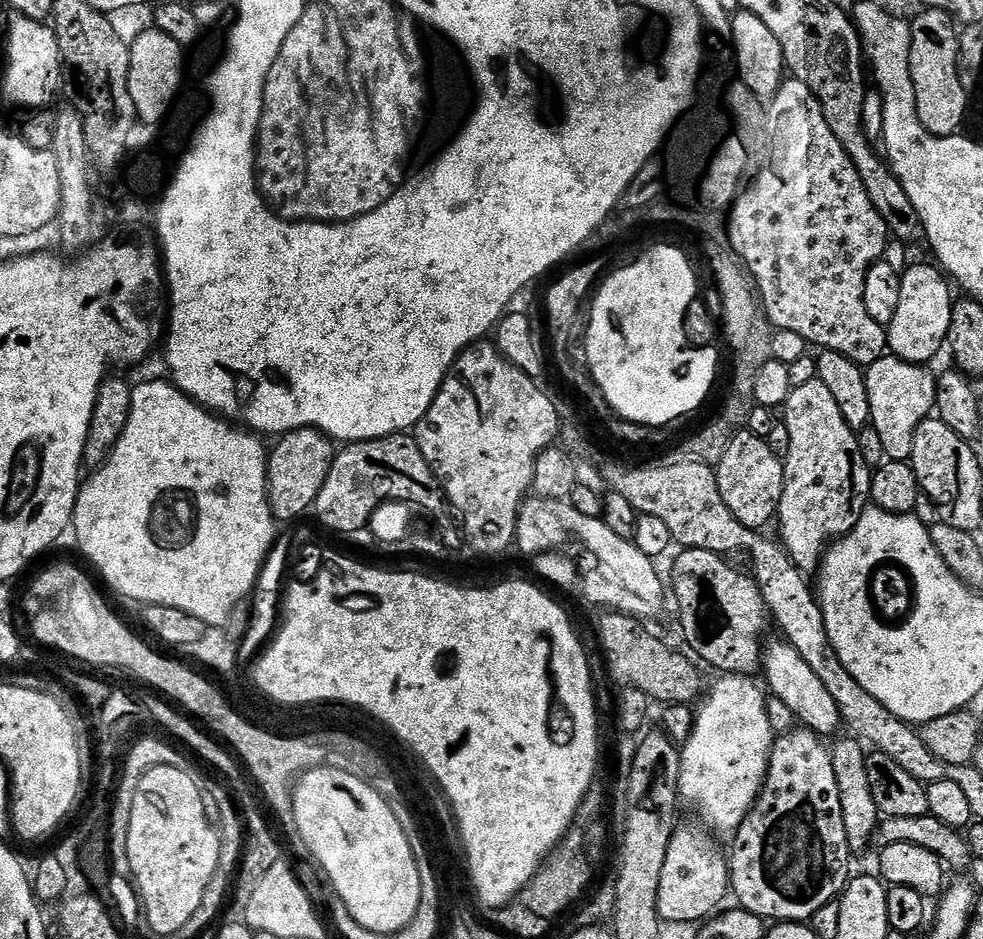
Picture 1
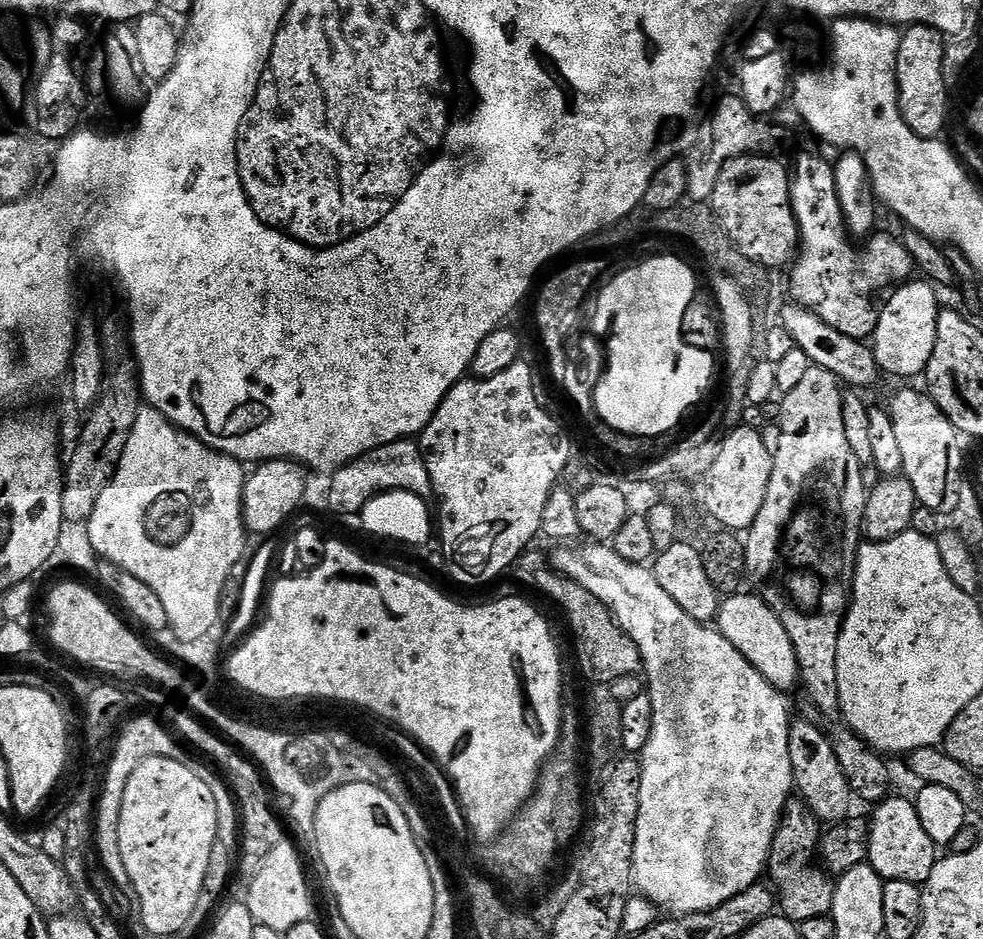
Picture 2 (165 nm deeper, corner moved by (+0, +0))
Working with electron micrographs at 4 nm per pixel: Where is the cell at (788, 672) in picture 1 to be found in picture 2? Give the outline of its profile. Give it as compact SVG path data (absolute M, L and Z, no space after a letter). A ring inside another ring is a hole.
M729 595L721 603L720 612L714 621L715 627L770 682L781 692L791 693L792 687L800 684L800 667L794 654L794 642L790 642L790 634L786 634L786 626L778 622L778 614L770 610L770 606L759 595Z

